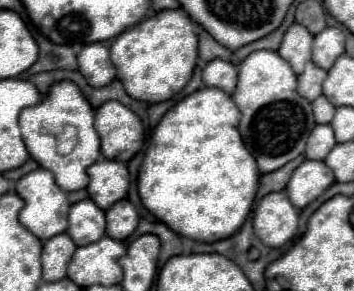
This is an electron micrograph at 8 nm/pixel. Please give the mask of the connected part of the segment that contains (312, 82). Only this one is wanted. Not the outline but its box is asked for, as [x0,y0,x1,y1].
[297,61,327,101]

